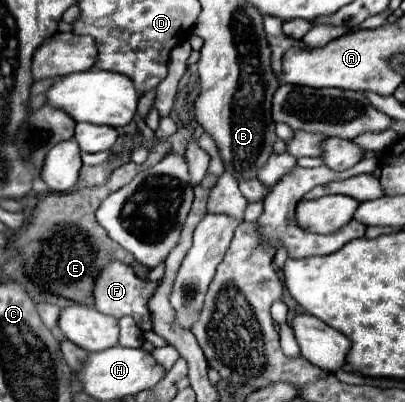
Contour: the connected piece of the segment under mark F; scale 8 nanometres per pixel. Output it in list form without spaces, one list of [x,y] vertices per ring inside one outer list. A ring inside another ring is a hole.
[[[110,262],[102,274],[96,280],[94,286],[94,300],[96,300],[96,310],[114,316],[114,318],[122,318],[122,316],[132,316],[136,320],[136,324],[142,330],[152,330],[152,322],[150,322],[150,312],[148,312],[148,298],[152,296],[152,292],[156,290],[158,282],[148,282],[142,280],[134,274],[134,270],[122,262]]]

